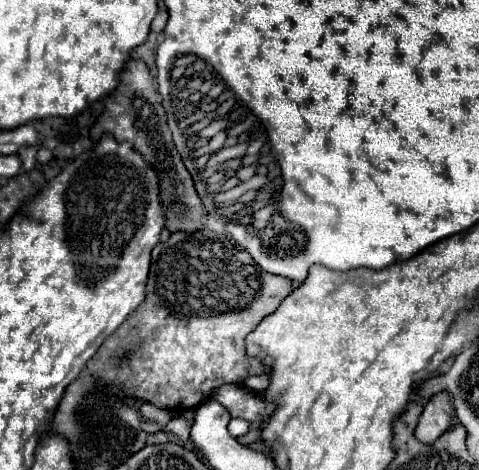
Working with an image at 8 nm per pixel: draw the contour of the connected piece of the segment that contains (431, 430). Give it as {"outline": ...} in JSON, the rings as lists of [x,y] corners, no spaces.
{"outline":[[[438,392],[424,406],[414,436],[424,444],[432,444],[452,426],[452,422],[454,422],[454,408],[450,404],[450,396],[448,392]]]}

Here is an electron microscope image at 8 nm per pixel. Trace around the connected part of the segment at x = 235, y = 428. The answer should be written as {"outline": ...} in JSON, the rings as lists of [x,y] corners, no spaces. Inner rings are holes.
{"outline":[[[232,418],[230,424],[228,424],[228,432],[234,436],[234,438],[240,438],[248,432],[250,428],[250,422],[248,420],[242,420],[242,418]]]}

